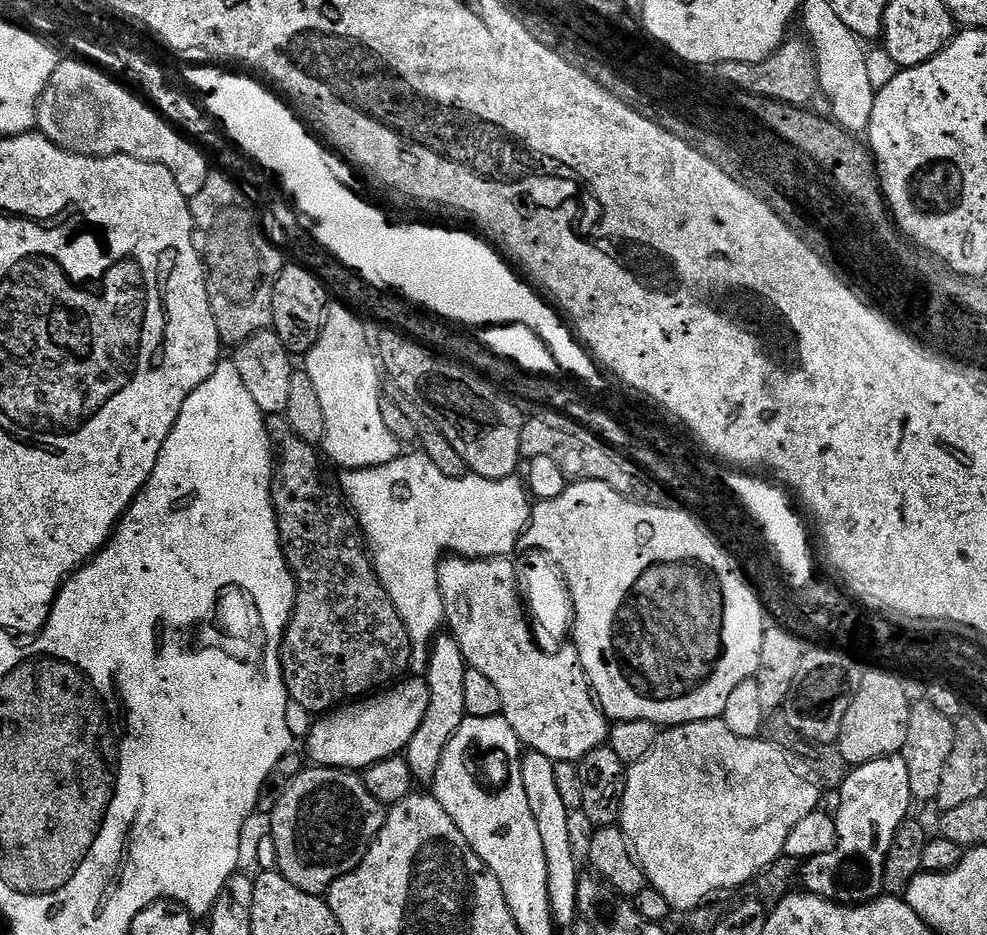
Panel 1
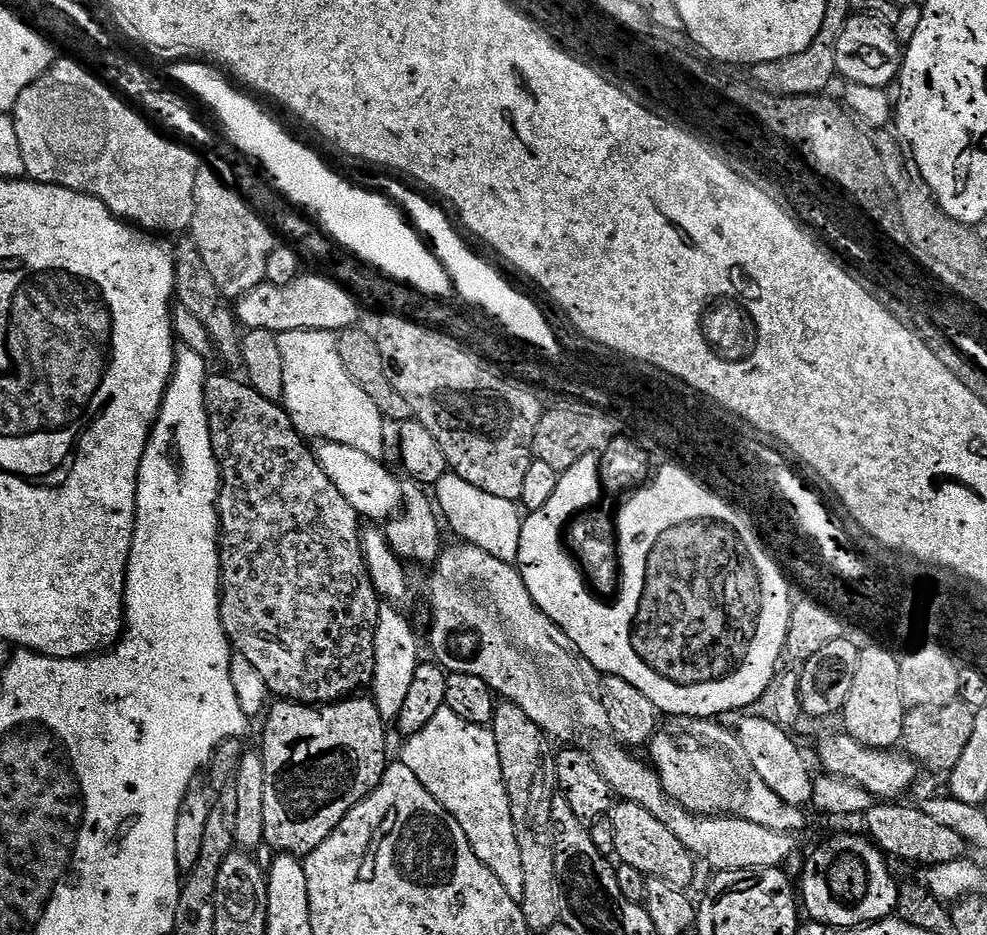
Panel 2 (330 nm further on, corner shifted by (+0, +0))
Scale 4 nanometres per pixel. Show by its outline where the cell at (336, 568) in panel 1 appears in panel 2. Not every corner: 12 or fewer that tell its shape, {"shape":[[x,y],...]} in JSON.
{"shape":[[209,375],[220,621],[284,702],[367,689],[362,517]]}

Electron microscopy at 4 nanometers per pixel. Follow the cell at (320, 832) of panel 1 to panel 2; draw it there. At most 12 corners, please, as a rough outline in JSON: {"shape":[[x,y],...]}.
{"shape":[[375,700],[276,702],[264,844],[308,856],[380,784]]}

